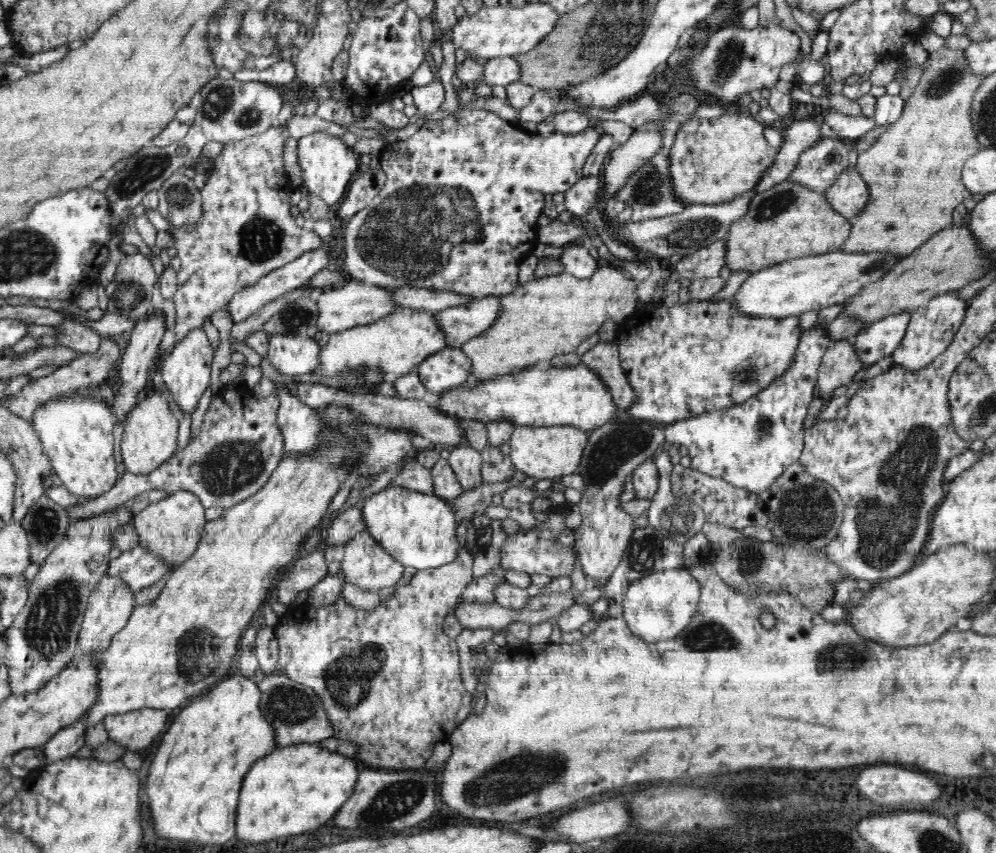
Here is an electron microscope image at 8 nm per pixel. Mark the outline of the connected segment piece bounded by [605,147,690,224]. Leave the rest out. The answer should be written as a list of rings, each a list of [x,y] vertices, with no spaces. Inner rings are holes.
[[[662,148],[656,156],[652,156],[644,166],[640,166],[634,174],[628,176],[626,184],[606,202],[606,214],[614,224],[638,222],[653,218],[667,217],[682,212],[690,204],[683,204],[673,196],[672,181],[668,170],[668,149]]]

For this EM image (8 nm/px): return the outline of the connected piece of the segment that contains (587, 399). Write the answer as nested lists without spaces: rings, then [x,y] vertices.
[[[582,362],[565,368],[536,365],[486,379],[477,385],[462,383],[439,395],[437,402],[442,413],[484,425],[506,419],[515,427],[572,426],[587,431],[602,428],[618,419],[618,409],[601,375]]]

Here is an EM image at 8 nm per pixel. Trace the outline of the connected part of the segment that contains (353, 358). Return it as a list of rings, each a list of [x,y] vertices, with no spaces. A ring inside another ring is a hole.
[[[400,308],[397,312],[378,320],[376,323],[329,334],[328,344],[320,349],[320,356],[318,356],[320,364],[312,373],[320,374],[326,378],[326,376],[338,376],[344,372],[352,372],[352,370],[379,370],[383,376],[383,382],[393,383],[403,374],[416,371],[417,366],[428,356],[448,348],[446,338],[439,329],[434,314],[436,313],[430,313],[426,310]]]

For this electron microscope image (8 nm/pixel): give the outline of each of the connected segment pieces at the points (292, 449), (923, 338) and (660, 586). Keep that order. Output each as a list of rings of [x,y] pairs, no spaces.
[[[276,385],[280,406],[278,407],[278,429],[283,438],[283,456],[310,454],[320,446],[323,420],[319,412],[304,404],[285,388]]]
[[[949,291],[932,298],[930,302],[927,302],[927,306],[916,310],[911,315],[900,346],[891,353],[892,366],[901,366],[908,372],[914,372],[914,370],[920,370],[920,368],[932,364],[934,359],[944,353],[954,342],[954,335],[963,323],[968,307],[967,302],[958,297],[958,292]]]
[[[686,568],[660,570],[630,583],[621,600],[623,619],[644,642],[667,641],[676,638],[692,622],[700,595],[700,583]]]

